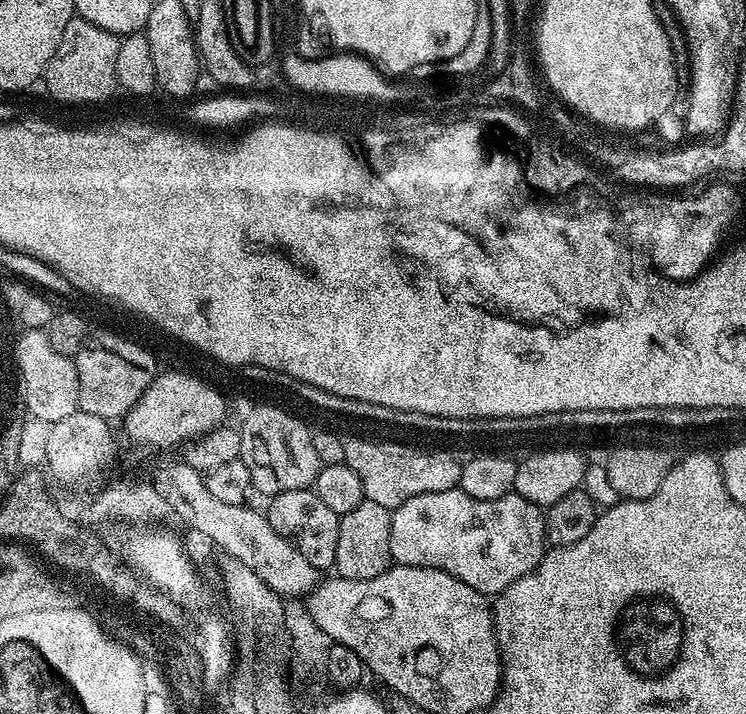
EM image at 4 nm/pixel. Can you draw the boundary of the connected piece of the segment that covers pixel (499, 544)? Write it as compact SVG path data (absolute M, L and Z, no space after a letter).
M461 488L442 490L434 494L418 494L402 506L391 509L390 554L396 564L437 568L449 572L454 578L466 582L482 595L495 598L506 586L518 582L522 574L530 574L538 566L546 551L544 534L545 513L541 505L531 504L526 498L510 491L502 498L479 500L470 498Z

